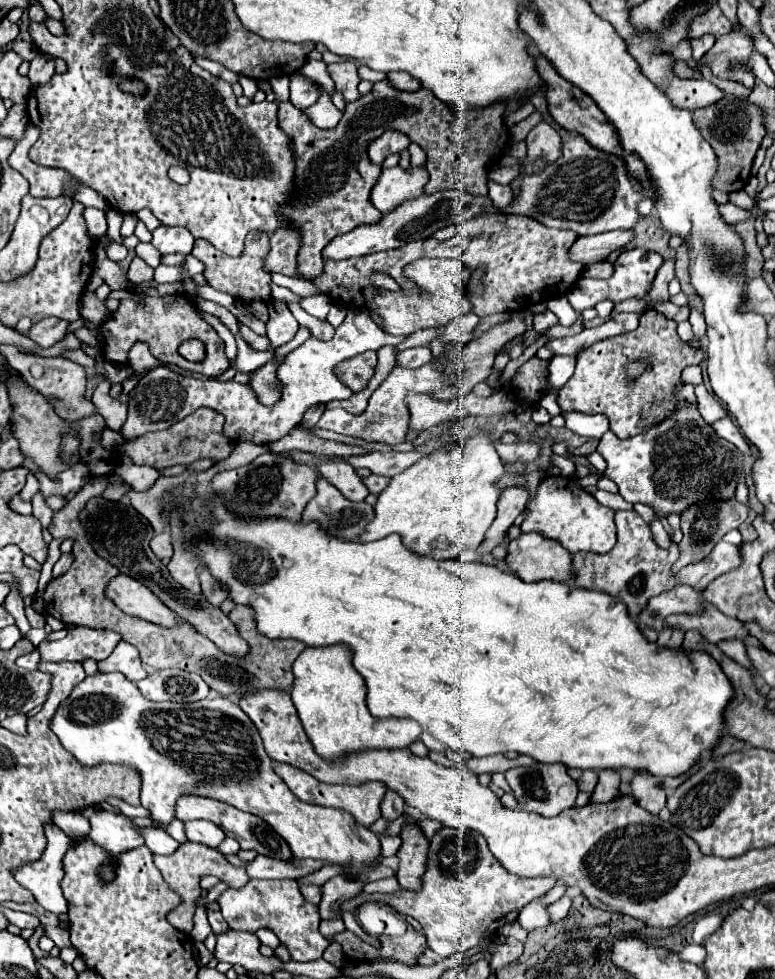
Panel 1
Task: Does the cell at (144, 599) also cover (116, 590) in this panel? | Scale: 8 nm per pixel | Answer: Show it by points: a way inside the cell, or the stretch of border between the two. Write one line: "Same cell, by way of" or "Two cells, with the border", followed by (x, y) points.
Same cell, by way of (130, 598)

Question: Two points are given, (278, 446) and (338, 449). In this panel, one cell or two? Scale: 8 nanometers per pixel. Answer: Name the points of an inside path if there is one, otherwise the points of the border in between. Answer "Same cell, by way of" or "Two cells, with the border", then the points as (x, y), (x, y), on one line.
Same cell, by way of (306, 446)

